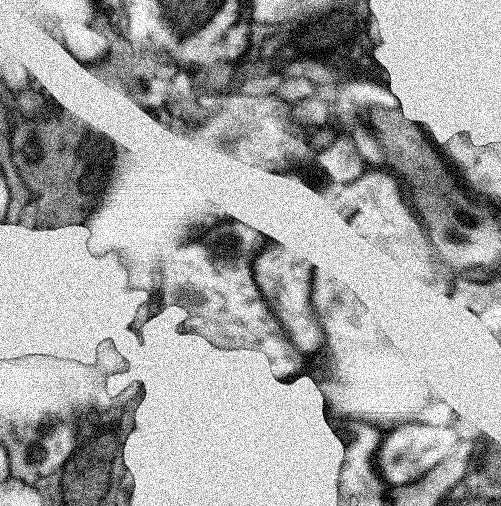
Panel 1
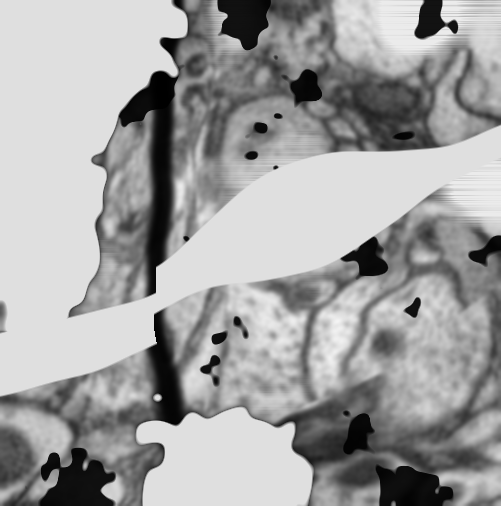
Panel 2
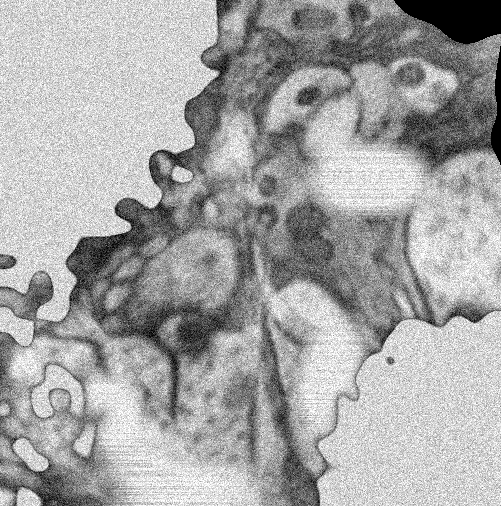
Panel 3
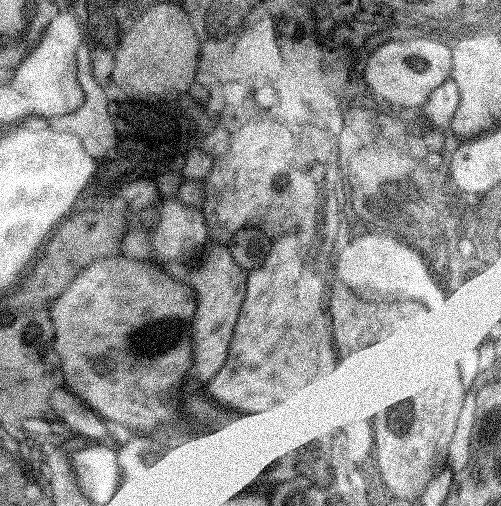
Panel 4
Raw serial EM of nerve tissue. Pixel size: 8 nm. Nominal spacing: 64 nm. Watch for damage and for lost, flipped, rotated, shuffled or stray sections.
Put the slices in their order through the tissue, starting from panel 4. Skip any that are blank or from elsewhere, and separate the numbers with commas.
4, 2, 3, 1

